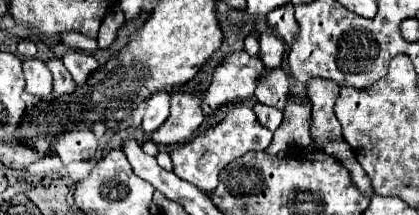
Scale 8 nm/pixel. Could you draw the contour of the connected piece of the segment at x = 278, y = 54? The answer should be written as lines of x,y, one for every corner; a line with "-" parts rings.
261,33
261,51
259,51
259,59
269,67
269,69
277,69
283,61
285,55
285,41
281,37
275,37
273,33

